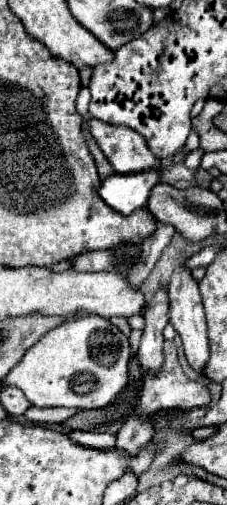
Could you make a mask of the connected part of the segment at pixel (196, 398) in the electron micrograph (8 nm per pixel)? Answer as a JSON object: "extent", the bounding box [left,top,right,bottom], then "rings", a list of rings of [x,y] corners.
{"extent":[136,341,210,415],"rings":[[[164,341],[162,353],[164,353],[164,365],[156,373],[148,373],[143,377],[142,395],[140,395],[140,403],[136,407],[136,415],[154,415],[158,411],[174,411],[174,409],[188,411],[192,407],[208,405],[210,403],[208,387],[204,383],[196,383],[184,375],[182,367],[178,363],[174,341]]]}

